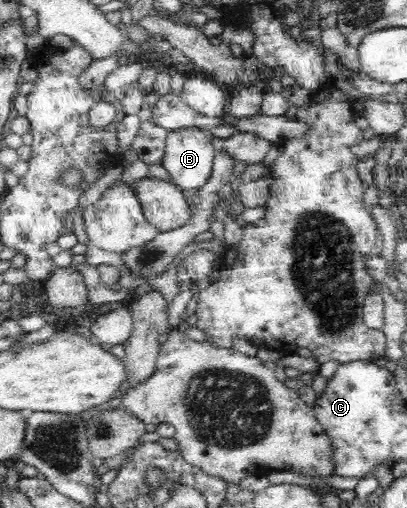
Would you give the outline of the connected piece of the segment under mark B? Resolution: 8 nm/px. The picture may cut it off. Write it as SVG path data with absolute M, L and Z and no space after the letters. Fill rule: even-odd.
M180 129L167 131L160 164L172 182L185 191L196 191L212 172L215 150L206 131Z

